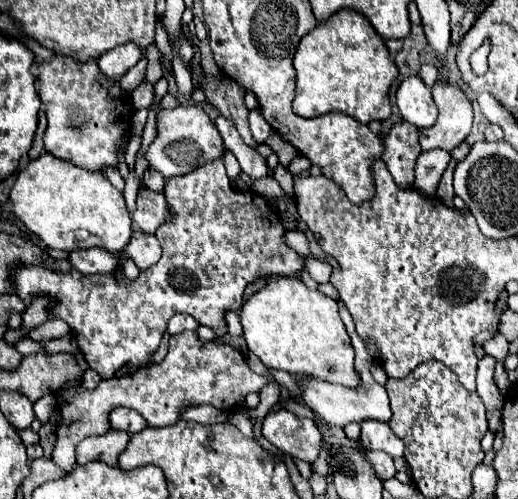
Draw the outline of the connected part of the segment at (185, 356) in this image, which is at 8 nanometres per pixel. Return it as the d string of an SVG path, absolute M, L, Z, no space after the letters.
M183 332L171 336L169 352L161 364L153 364L147 368L137 368L127 376L113 376L109 380L101 380L95 390L77 388L75 396L65 404L57 406L61 414L61 422L55 430L55 448L51 460L63 468L67 474L75 470L75 446L95 434L107 432L107 416L113 408L133 408L137 410L149 426L169 426L179 420L179 412L193 404L211 404L219 410L231 412L235 406L245 402L245 396L251 392L259 392L267 384L265 376L255 374L243 354L229 344L201 342L195 332Z

